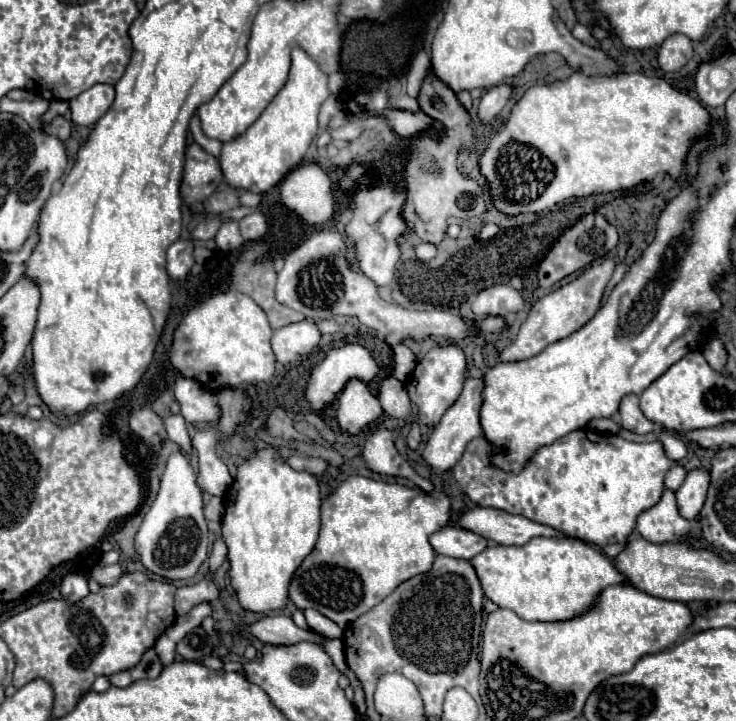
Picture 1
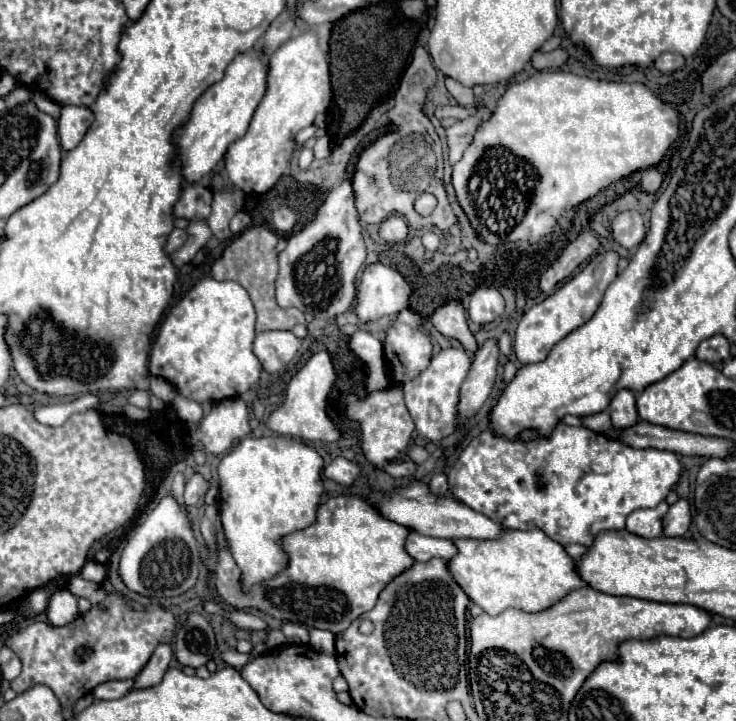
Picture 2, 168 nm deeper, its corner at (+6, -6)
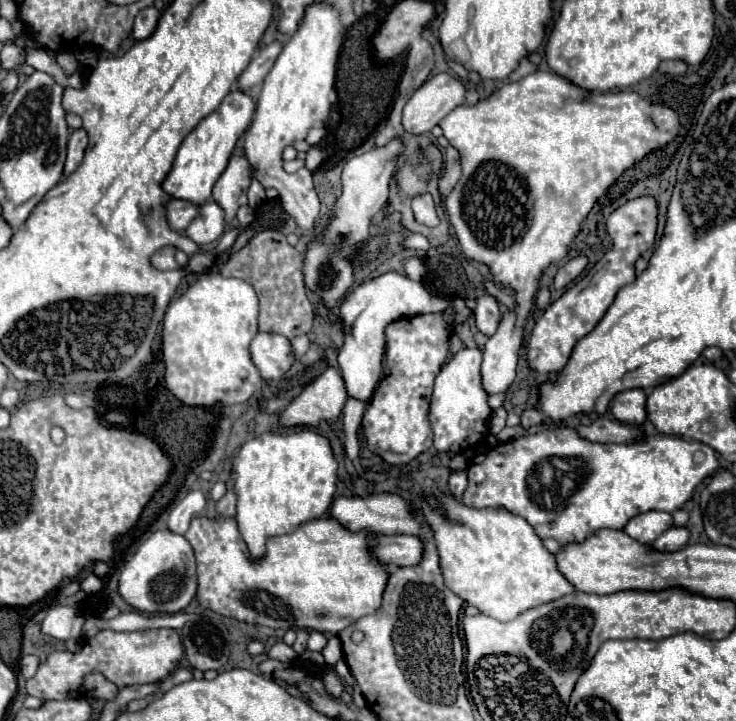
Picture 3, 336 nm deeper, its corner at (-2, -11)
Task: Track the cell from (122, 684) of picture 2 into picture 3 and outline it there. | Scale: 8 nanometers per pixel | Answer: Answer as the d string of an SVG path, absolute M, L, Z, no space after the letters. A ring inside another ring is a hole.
M99 671L89 673L85 677L83 691L85 691L85 695L89 695L93 699L103 699L103 701L113 699L117 695L117 687L109 679L105 679L105 675L99 673Z

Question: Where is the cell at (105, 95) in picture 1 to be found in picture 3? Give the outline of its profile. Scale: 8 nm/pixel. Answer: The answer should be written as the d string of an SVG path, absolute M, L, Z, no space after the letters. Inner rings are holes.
M83 129L73 131L69 139L69 147L67 147L67 161L65 161L65 171L63 171L65 177L69 177L81 165L85 149L87 149L87 133Z

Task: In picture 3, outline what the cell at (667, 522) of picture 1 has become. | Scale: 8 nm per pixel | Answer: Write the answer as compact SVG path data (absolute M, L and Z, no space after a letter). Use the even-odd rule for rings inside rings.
M647 511L647 513L641 513L641 515L633 517L633 519L629 519L629 523L625 525L623 531L629 537L633 537L635 541L639 541L643 545L649 545L663 531L667 531L671 525L673 525L671 513L665 513L665 511Z

